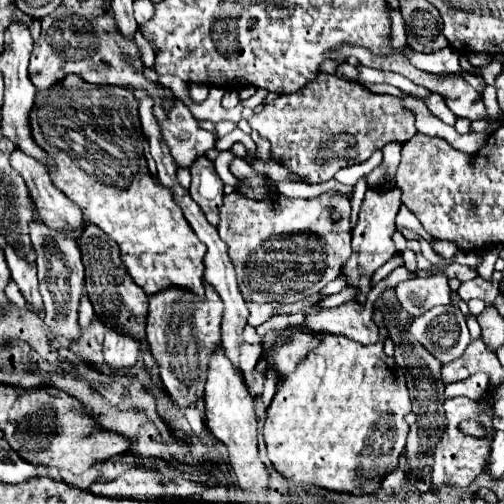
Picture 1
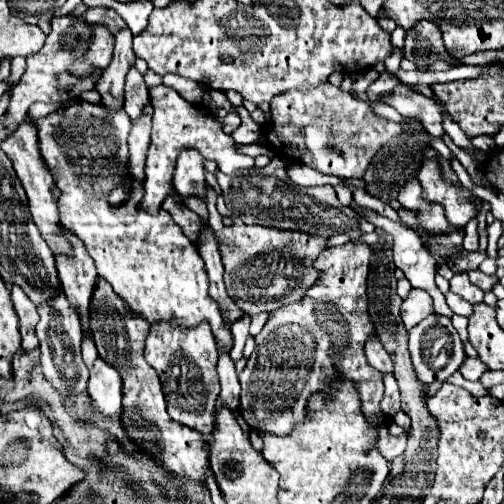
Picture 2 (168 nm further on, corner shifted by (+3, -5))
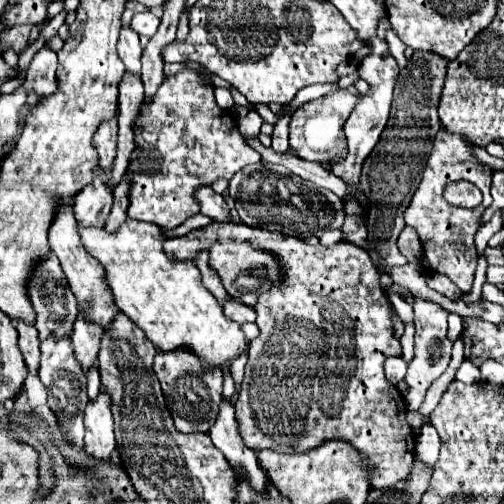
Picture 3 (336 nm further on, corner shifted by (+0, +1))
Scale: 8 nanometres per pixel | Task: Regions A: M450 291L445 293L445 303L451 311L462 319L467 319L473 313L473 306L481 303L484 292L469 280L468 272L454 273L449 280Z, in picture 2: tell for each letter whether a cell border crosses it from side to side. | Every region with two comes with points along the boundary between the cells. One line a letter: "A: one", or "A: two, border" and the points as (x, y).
A: two, border (450, 290), (462, 297), (473, 305)

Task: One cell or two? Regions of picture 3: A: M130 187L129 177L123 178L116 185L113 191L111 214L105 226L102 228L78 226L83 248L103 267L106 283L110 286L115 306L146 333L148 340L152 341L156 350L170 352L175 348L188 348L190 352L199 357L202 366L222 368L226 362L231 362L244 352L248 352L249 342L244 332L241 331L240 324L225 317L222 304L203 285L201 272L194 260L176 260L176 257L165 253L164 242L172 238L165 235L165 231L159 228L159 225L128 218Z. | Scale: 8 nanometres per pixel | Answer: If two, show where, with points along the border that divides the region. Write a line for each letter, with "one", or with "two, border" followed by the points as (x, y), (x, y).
A: two, border (128, 218), (114, 231), (108, 231), (103, 227)

